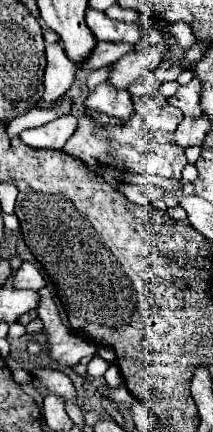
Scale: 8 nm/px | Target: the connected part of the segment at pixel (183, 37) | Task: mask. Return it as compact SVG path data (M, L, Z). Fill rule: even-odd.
M155 21L155 23L157 23L159 29L167 29L169 33L173 33L183 49L189 49L197 41L193 37L193 29L187 23L167 23L167 21Z

